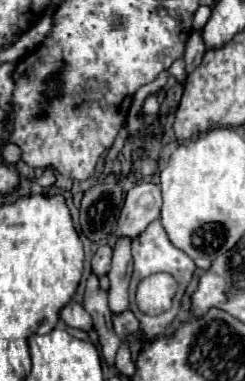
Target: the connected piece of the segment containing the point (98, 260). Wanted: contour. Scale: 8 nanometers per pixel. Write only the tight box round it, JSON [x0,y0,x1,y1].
[92,246,112,278]

